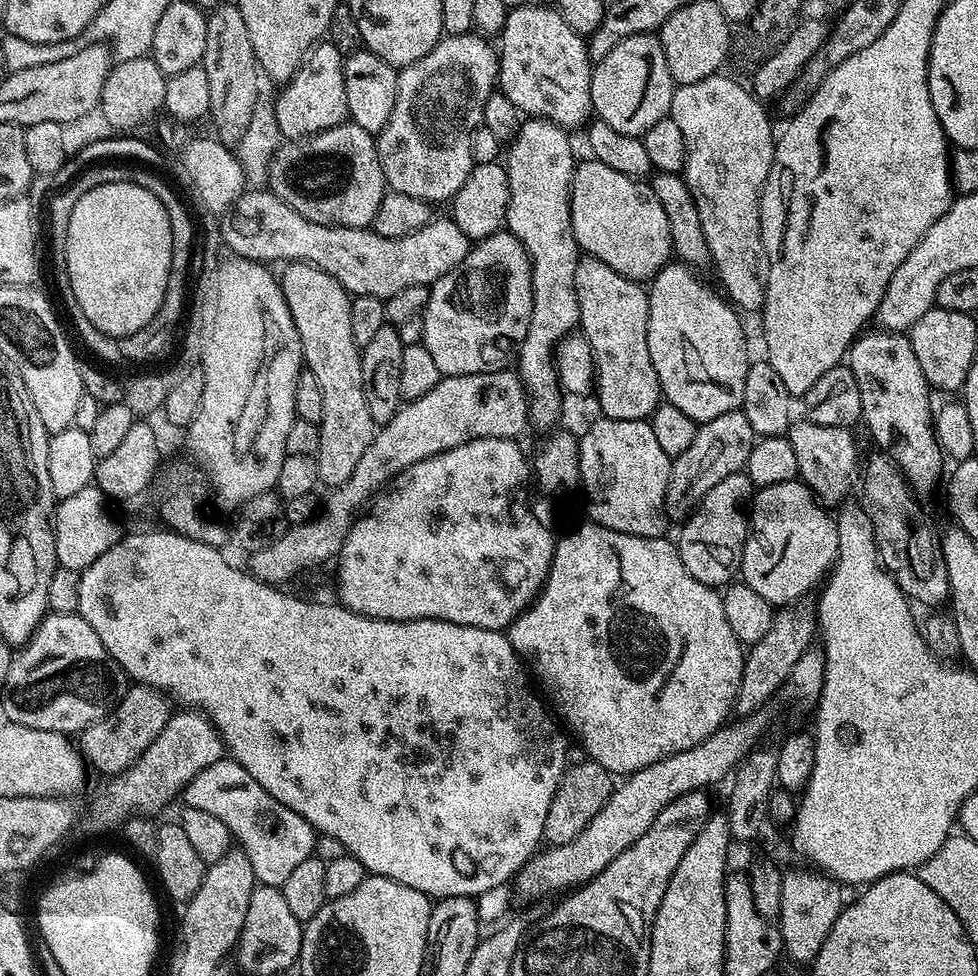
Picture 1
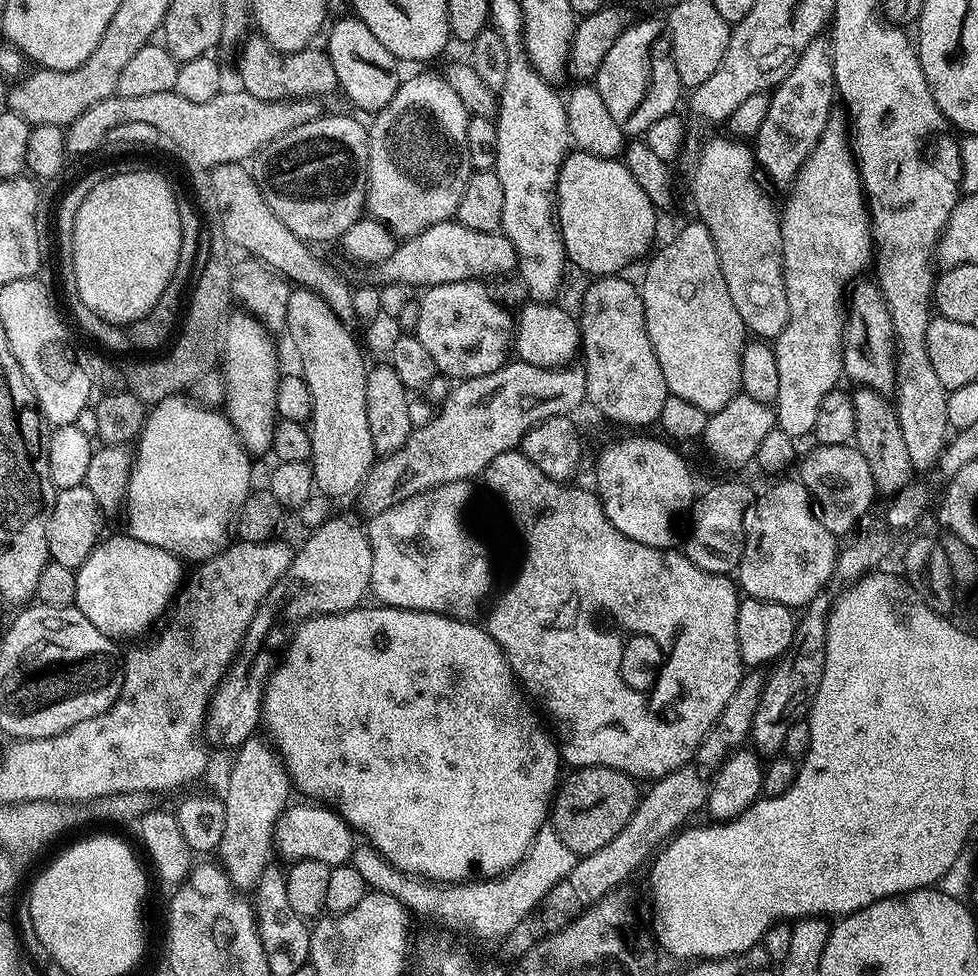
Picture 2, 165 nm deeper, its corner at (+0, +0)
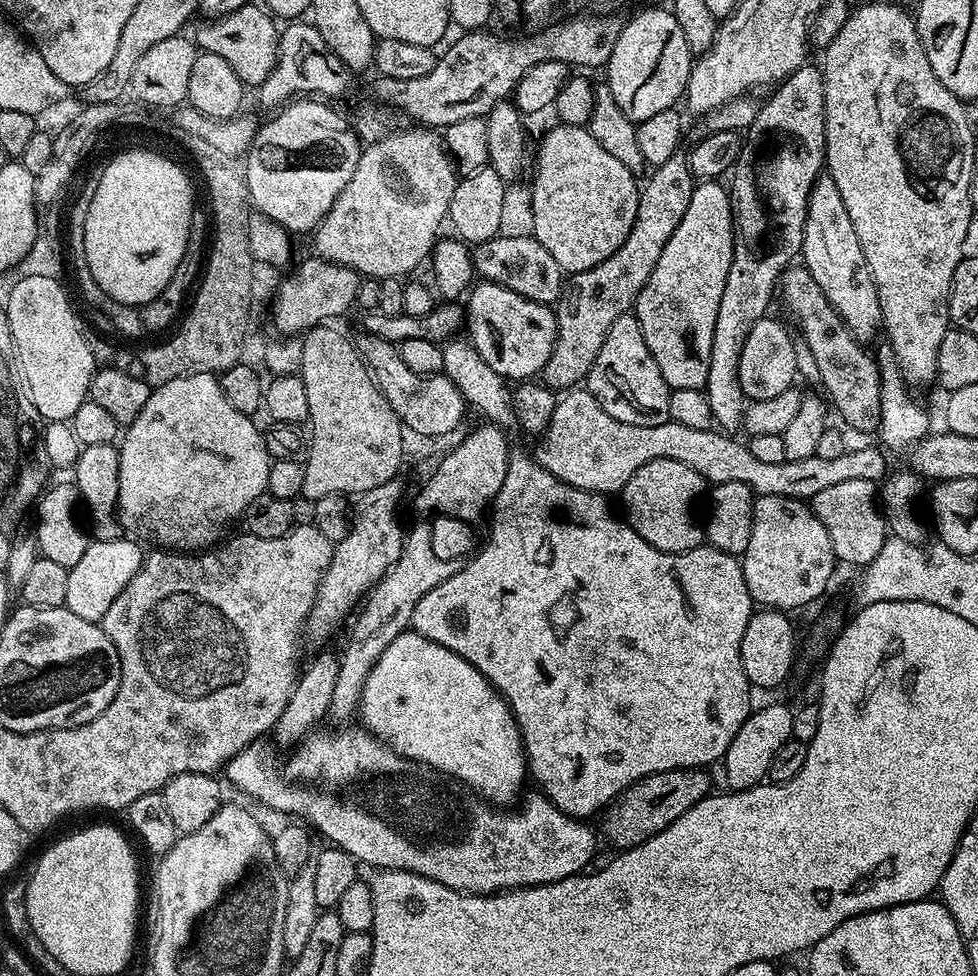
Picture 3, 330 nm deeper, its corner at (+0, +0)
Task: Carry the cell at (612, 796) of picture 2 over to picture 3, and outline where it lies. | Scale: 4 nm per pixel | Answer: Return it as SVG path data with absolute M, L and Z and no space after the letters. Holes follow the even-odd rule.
M675 768L669 772L655 772L634 782L625 792L621 792L607 808L603 809L604 821L601 822L599 831L602 836L602 831L604 831L605 838L616 847L616 850L627 850L654 838L654 834L666 830L666 826L670 826L670 822L682 818L682 814L686 814L686 810L690 810L690 806L694 806L709 795L710 788L708 788L706 773L704 768Z

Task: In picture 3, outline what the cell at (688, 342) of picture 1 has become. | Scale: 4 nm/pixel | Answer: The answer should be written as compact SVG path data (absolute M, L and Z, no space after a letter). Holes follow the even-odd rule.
M700 182L693 187L690 206L686 206L678 230L670 234L658 266L636 295L634 315L642 326L642 338L646 338L646 346L650 346L650 354L654 354L669 389L703 389L707 382L715 318L735 246L732 198L722 185Z

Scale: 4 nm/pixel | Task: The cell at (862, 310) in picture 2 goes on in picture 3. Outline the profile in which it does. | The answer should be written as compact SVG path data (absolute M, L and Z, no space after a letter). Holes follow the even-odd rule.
M827 174L817 176L812 183L799 255L802 257L803 267L810 270L810 278L818 282L830 306L838 310L852 337L861 342L868 342L882 324L878 290L874 286L866 254L862 254L862 242L858 242L854 222L850 222L850 214L842 202L842 194L834 183L834 178Z

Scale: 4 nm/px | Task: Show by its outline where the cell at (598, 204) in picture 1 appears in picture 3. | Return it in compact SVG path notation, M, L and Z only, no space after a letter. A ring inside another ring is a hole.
M561 123L555 127L541 138L536 152L530 232L554 254L561 273L571 274L606 262L626 242L638 214L641 189L634 173L602 150L587 127Z

